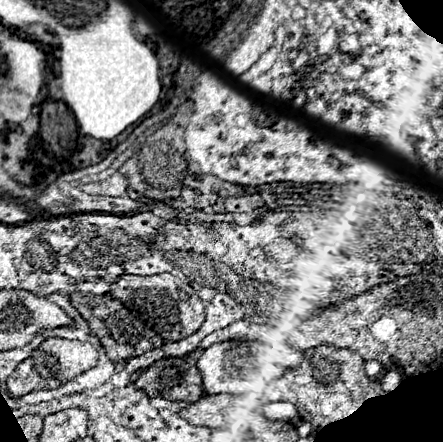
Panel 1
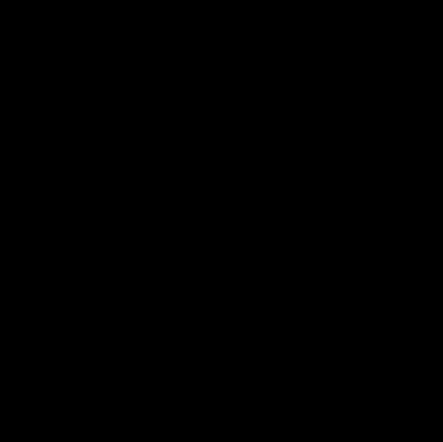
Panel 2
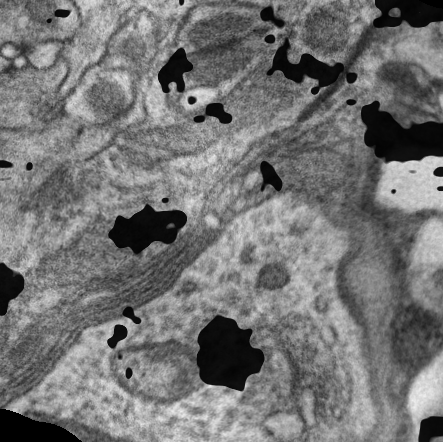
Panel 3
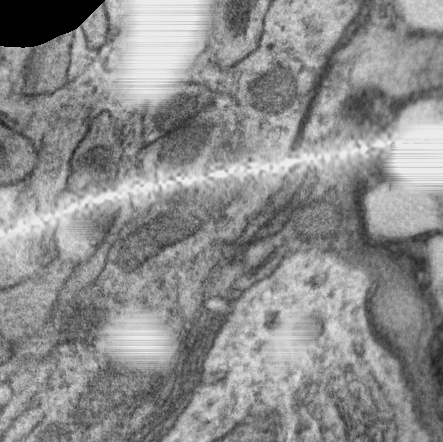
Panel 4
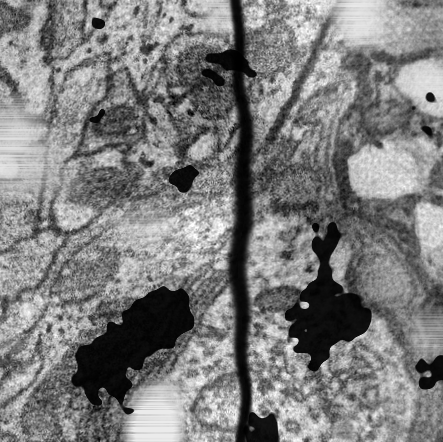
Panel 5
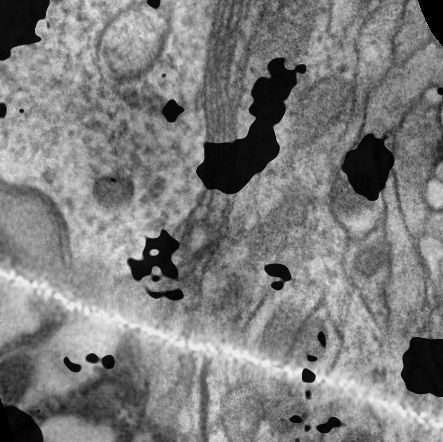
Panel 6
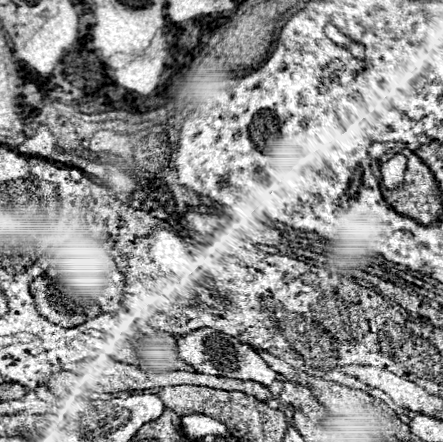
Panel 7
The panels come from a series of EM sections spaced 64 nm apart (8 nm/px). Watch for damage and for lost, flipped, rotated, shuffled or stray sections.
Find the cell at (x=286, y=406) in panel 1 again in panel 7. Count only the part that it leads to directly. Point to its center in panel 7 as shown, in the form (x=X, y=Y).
(x=197, y=426)

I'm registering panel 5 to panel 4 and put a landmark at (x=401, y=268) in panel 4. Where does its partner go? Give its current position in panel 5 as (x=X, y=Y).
(x=383, y=242)

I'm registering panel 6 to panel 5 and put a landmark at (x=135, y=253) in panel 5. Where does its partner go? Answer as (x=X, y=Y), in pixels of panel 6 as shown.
(x=287, y=147)

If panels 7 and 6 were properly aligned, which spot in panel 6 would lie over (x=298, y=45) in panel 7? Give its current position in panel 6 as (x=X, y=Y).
(x=21, y=166)

